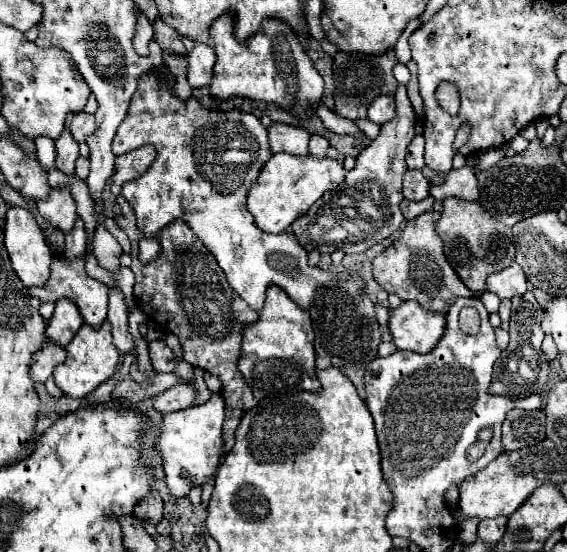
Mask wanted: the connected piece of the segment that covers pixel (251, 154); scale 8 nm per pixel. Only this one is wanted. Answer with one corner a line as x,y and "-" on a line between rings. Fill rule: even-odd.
142,73
138,79
138,89
132,95
132,103
128,109
126,119
116,129
116,137
112,141
112,151
115,156
123,155
142,147
142,145
154,145
156,147
156,159
150,165
150,169
140,175
134,181
128,181
122,187
122,195
132,205
136,213
138,229
142,231
140,239
140,261
148,263
148,251
160,251
160,243
156,235
174,219
182,219
196,237
204,243
208,251
214,253
220,269
226,273
228,283
232,289
254,309
260,313
266,297
266,287
276,283
280,285
302,309
310,307
310,301
314,297
314,289
318,287
340,287
352,297
362,295
362,279
356,273
348,273
346,279
340,279
334,273
328,273
324,269
316,269
308,265
308,253
298,245
296,237
292,233
266,233
256,227
252,215
246,209
246,197
252,185
256,183
256,177
260,175
266,161
272,157
270,143
268,143
268,131
260,123
258,117
250,113
242,113
238,109
220,111
220,109
206,109
202,107
194,97
188,101
178,99
170,89
158,83
158,79
152,73

